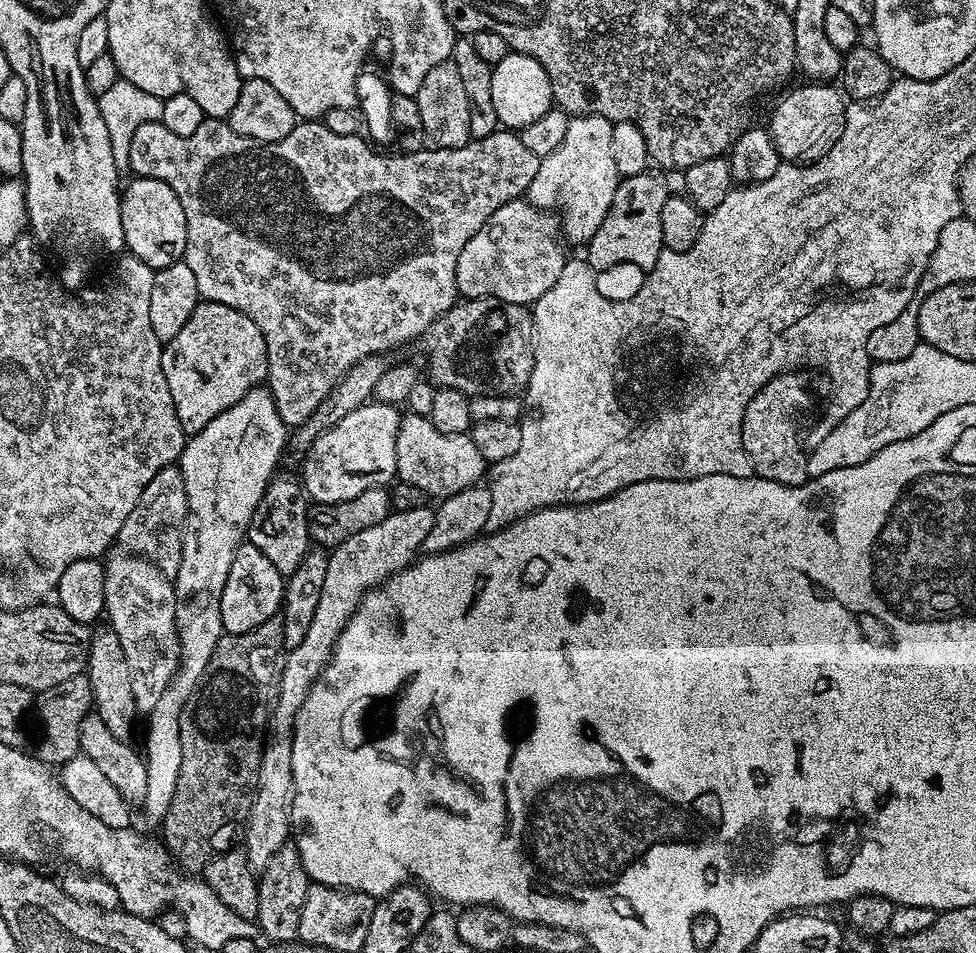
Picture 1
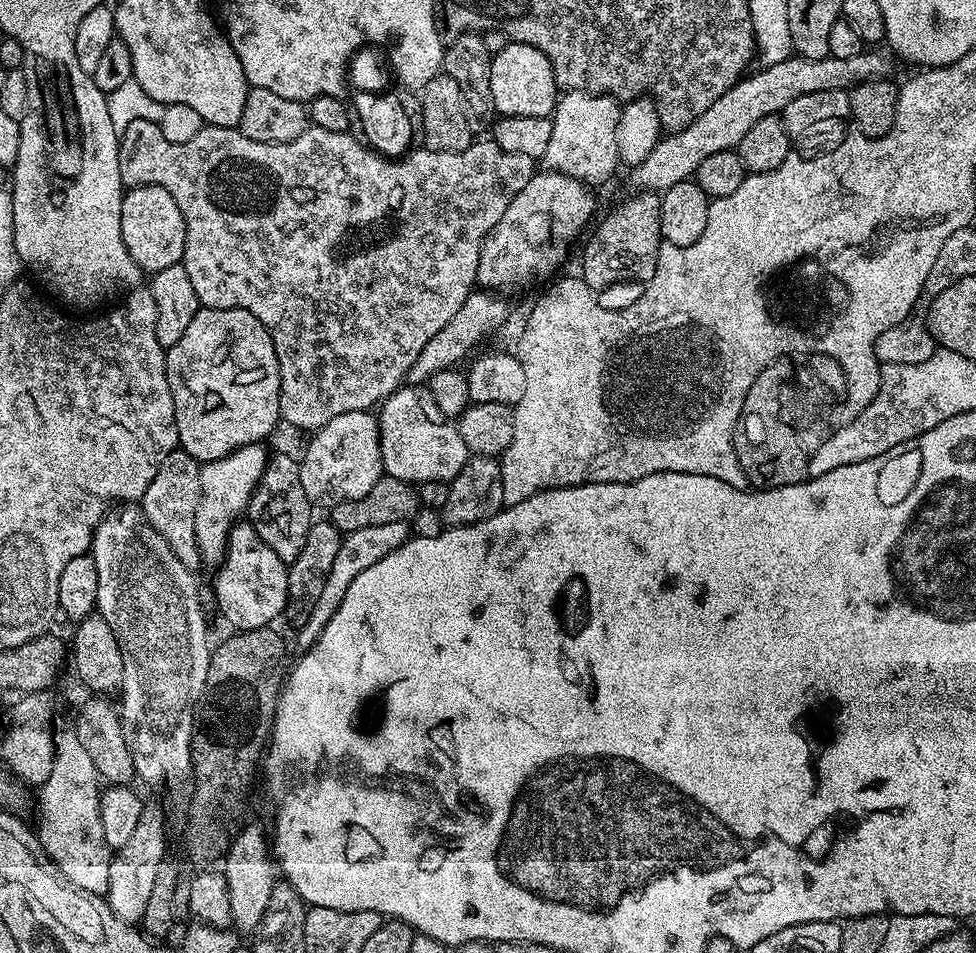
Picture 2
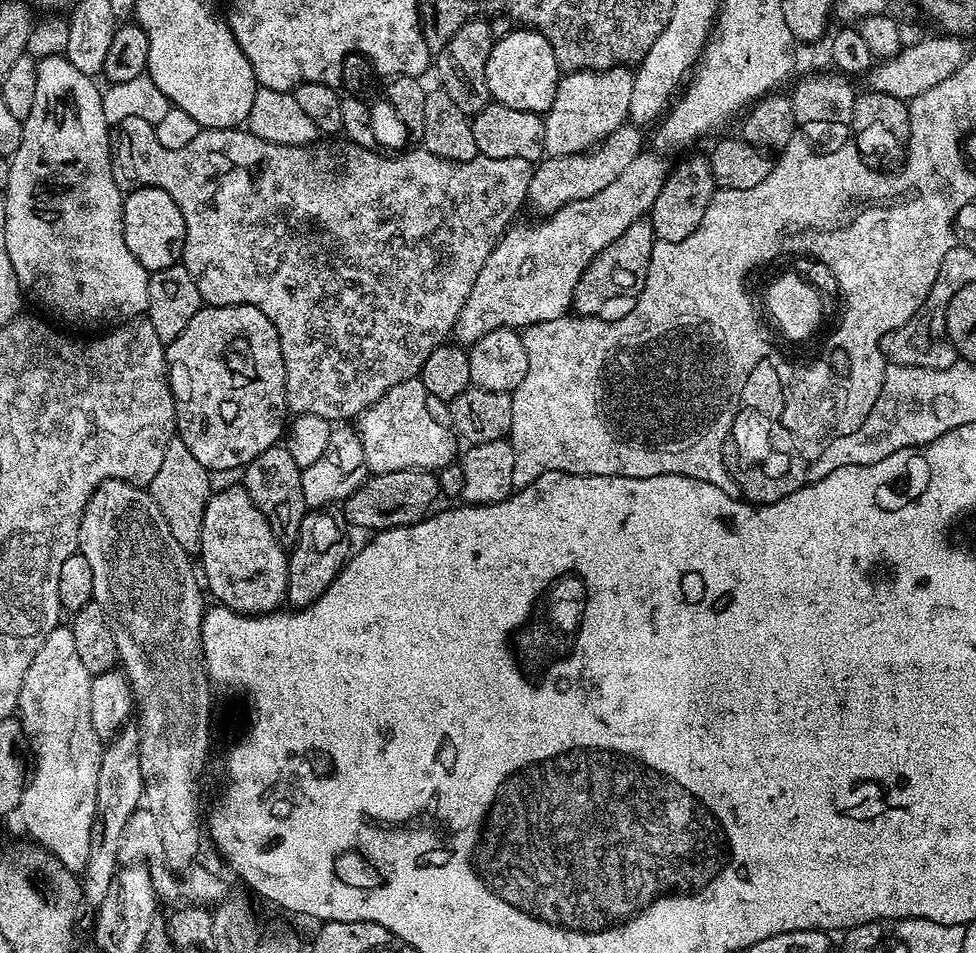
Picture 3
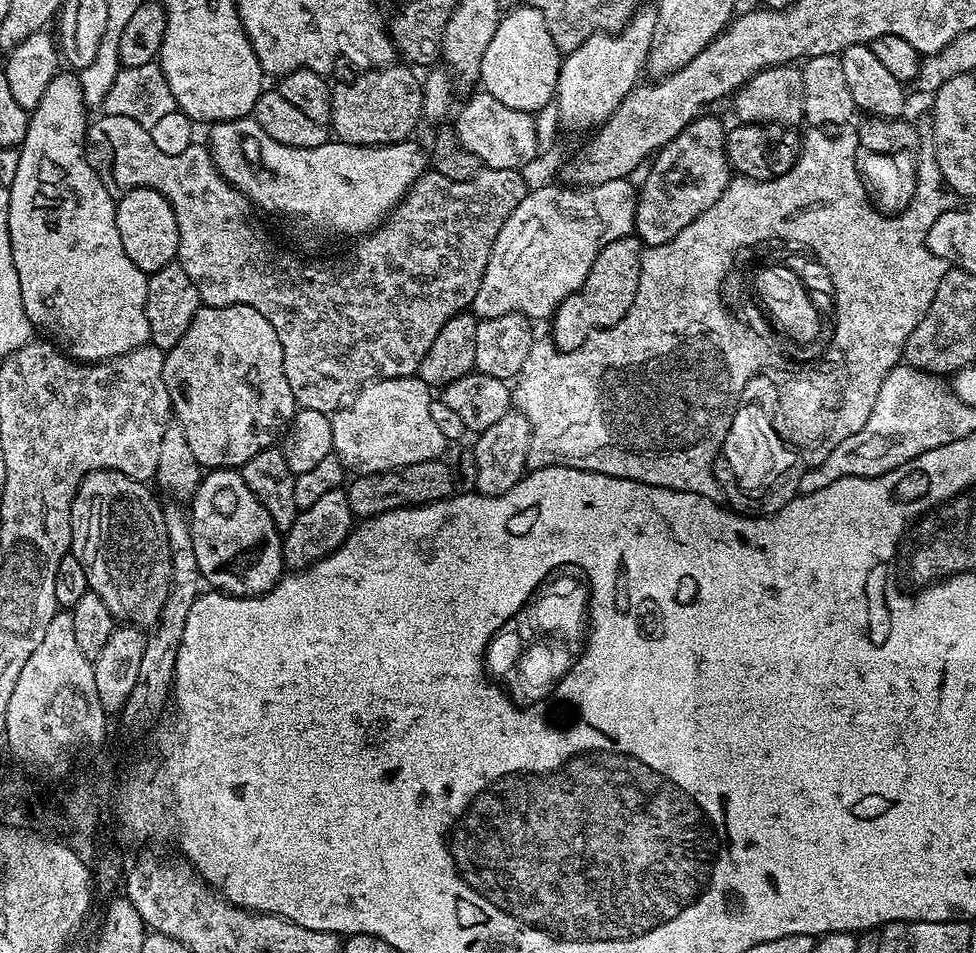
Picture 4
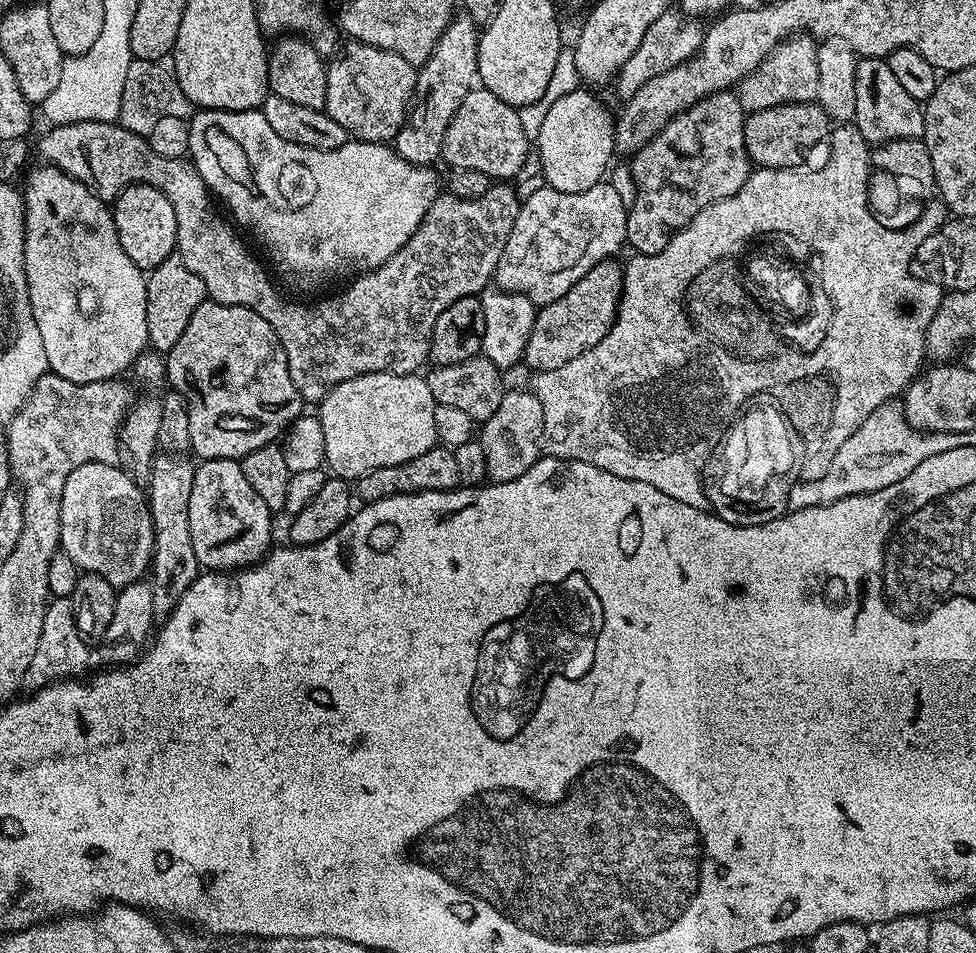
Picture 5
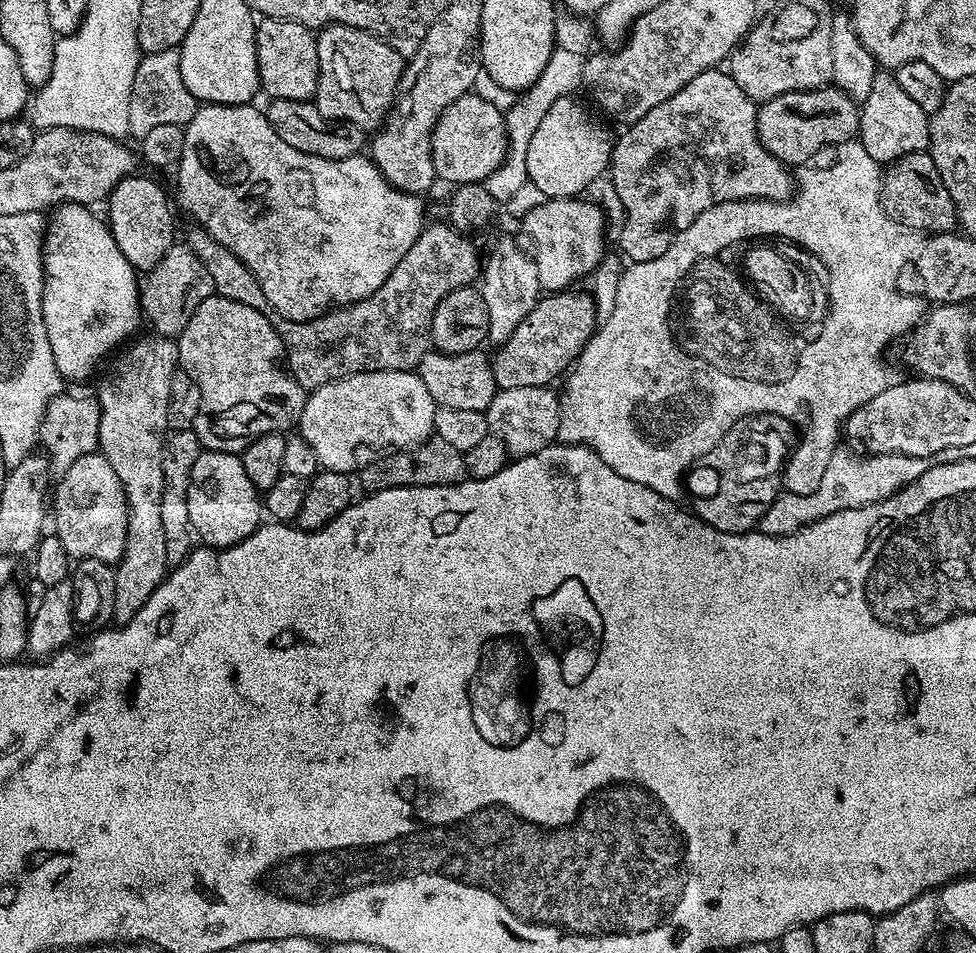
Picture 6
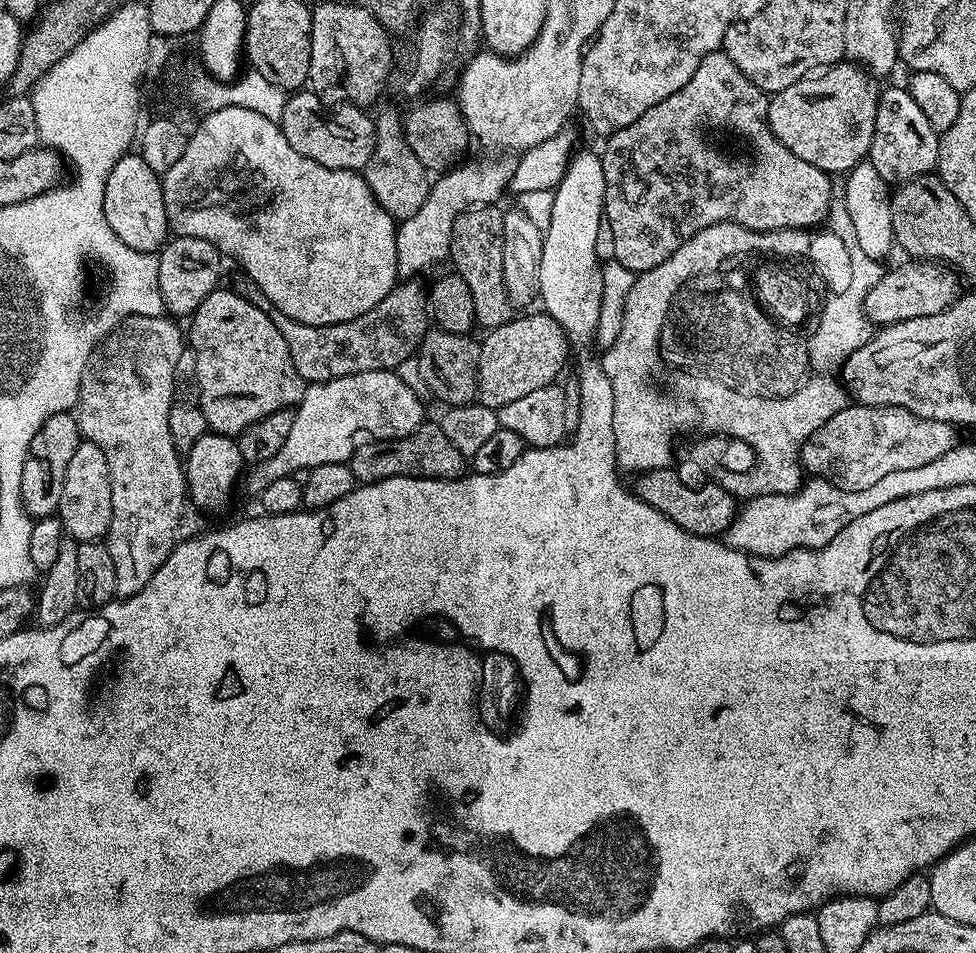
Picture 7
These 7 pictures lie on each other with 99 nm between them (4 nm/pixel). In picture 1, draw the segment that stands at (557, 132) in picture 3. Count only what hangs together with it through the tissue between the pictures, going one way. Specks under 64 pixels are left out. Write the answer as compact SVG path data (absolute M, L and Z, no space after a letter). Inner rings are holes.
M573 116L566 126L566 138L554 154L543 157L538 166L538 174L534 174L534 182L530 182L526 199L529 204L545 210L557 210L562 236L569 245L587 245L590 238L602 226L602 218L610 210L610 202L614 202L614 190L618 190L621 177L618 174L618 166L614 166L614 157L610 141L612 139L612 121L601 116Z

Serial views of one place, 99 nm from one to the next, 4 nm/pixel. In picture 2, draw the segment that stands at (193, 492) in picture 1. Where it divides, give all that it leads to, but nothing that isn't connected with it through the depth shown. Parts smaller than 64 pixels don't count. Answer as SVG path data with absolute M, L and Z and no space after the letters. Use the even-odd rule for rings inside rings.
M263 443L247 444L242 446L236 452L226 454L217 460L209 460L201 467L201 494L200 505L197 510L195 519L195 533L197 534L197 550L205 565L219 565L224 558L224 552L228 549L228 535L232 529L232 525L237 523L247 513L248 503L252 501L254 490L258 486L258 482L262 478L262 470L266 470L268 458L270 455L269 449L264 449ZM150 802L142 810L142 815L138 818L138 824L134 826L134 831L130 834L129 841L126 842L124 847L119 849L119 852L112 859L110 886L104 897L116 916L120 916L131 924L143 919L147 899L153 893L154 881L158 876L158 868L166 862L166 859L166 824L164 822L164 814L160 807Z

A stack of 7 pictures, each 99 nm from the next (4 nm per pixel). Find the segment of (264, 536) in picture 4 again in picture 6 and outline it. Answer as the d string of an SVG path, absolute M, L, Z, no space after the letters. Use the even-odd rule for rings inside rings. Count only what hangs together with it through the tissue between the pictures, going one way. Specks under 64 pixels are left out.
M201 451L198 462L194 462L194 470L190 470L188 505L192 531L198 537L199 543L217 550L233 548L238 542L250 538L250 534L254 534L254 530L262 523L261 493L254 486L254 482L250 482L250 478L246 475L244 461L235 452Z

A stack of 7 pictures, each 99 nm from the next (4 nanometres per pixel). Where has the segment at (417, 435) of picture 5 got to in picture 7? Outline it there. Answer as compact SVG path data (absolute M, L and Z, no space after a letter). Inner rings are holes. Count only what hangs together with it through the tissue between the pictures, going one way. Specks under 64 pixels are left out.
M392 370L363 372L309 383L304 389L304 397L294 409L294 426L290 426L290 435L282 450L247 473L246 484L248 480L252 494L259 494L270 482L291 476L302 468L317 468L326 462L349 463L357 444L365 437L397 440L409 436L418 425L425 423L424 408L415 390L395 375L398 374Z

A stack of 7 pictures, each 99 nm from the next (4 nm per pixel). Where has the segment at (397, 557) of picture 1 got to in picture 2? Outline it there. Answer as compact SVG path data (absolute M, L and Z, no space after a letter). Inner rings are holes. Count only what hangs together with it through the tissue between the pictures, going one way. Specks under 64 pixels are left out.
M406 520L389 522L383 526L366 526L366 530L354 530L341 539L338 558L334 558L334 567L330 569L330 574L326 574L326 586L318 597L318 603L315 604L314 611L311 612L307 622L295 633L296 644L300 650L307 650L320 637L326 622L330 622L330 618L334 618L338 606L342 606L342 598L346 594L346 590L350 590L350 582L354 582L354 578L358 578L358 574L362 574L362 570L366 570L366 566L374 566L374 562L378 562L378 558L386 558L386 554L398 550L398 546L402 546L409 540L408 527L410 524ZM245 823L235 833L226 855L223 857L222 875L228 887L228 901L230 902L230 920L237 933L255 933L262 922L262 914L266 914L266 906L270 906L270 894L274 877L274 856L270 851L270 836L263 832L256 824Z

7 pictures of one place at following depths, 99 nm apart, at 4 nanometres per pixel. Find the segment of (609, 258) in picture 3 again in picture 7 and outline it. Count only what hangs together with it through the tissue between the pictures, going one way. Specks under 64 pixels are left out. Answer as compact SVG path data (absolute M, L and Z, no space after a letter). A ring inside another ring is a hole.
M543 310L532 312L529 316L513 315L511 320L491 329L485 336L488 337L479 341L476 400L487 408L498 410L506 406L506 402L522 398L522 394L530 394L534 390L542 390L542 386L555 384L565 371L564 363L570 353L568 336L562 326L558 326L558 322L550 319Z

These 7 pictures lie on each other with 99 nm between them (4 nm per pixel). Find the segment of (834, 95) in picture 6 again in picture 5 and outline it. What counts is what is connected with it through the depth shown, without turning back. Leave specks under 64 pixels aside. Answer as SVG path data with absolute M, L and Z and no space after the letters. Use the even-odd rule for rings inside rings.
M816 102L770 106L770 110L750 112L744 118L746 150L756 168L800 168L808 151L829 131L830 118Z

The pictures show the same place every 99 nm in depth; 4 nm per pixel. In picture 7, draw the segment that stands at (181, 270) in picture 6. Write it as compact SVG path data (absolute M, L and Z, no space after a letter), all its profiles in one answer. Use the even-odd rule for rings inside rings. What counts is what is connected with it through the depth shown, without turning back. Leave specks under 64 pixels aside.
M173 235L160 249L156 261L158 262L158 290L162 296L164 311L169 317L191 317L192 313L198 310L198 306L202 306L204 299L221 287L222 257L215 246L206 242L206 238Z

